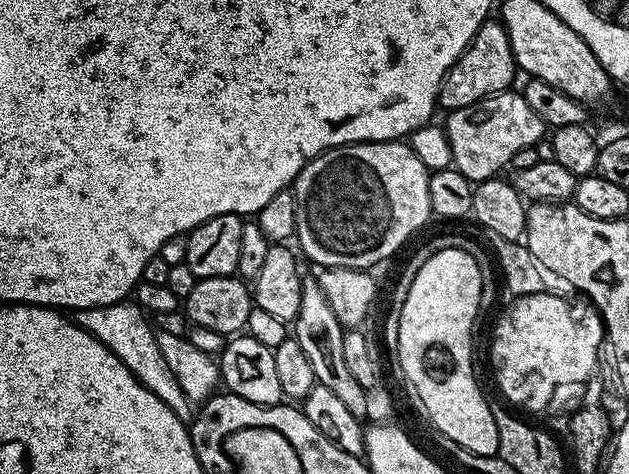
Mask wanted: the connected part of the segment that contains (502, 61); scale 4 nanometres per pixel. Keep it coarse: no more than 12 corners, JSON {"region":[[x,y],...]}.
{"region":[[500,18],[481,24],[437,93],[446,112],[514,86]]}

